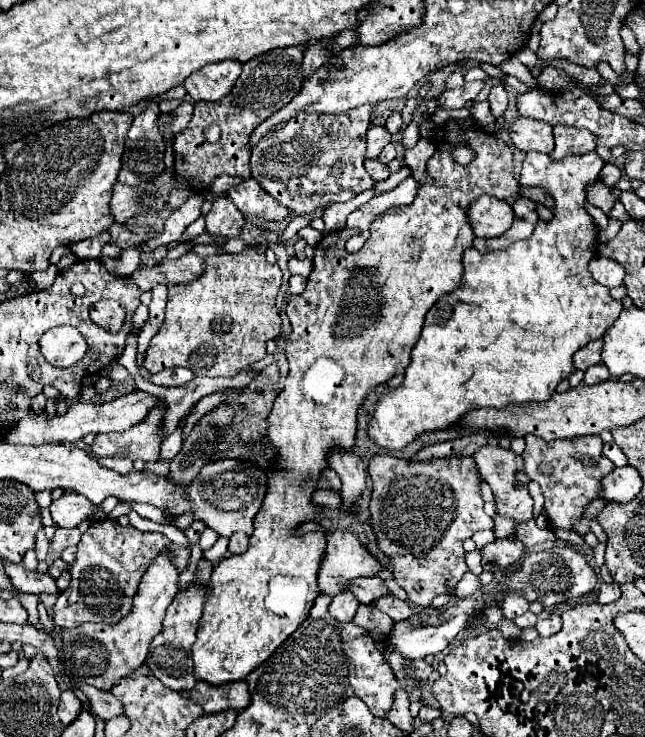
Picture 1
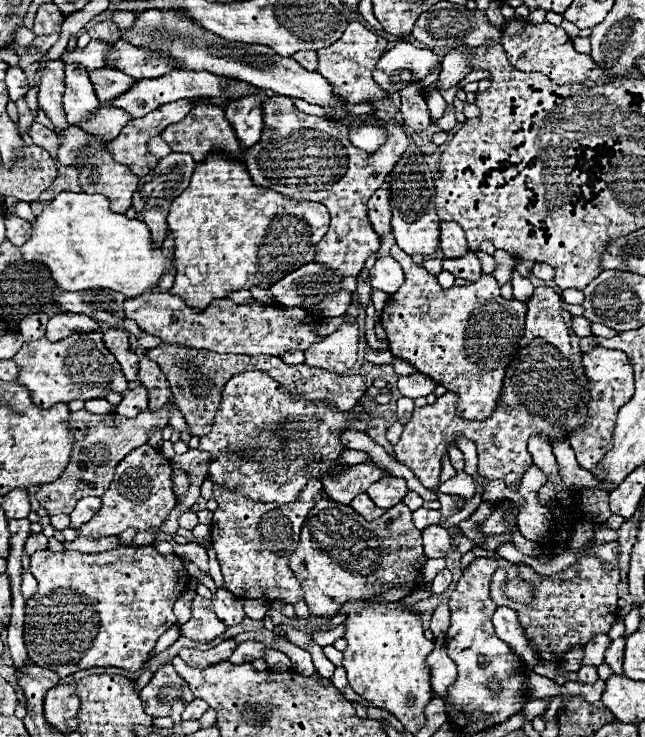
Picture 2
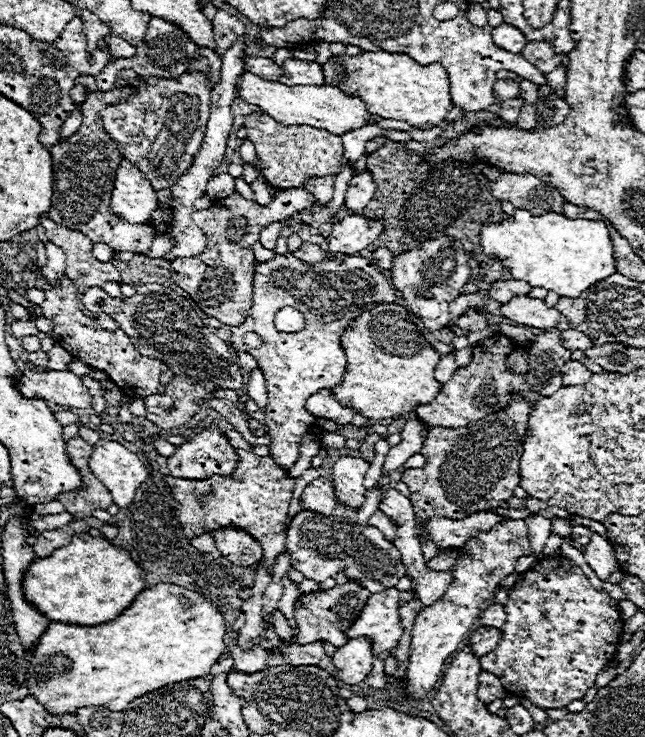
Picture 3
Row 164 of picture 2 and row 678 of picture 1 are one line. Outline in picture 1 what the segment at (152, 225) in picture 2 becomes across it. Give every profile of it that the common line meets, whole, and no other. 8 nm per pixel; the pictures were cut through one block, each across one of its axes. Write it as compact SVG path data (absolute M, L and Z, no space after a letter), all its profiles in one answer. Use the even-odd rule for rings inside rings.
M196 584L190 586L190 590L176 594L174 602L168 606L164 626L162 626L162 640L164 644L150 650L146 664L152 670L152 676L156 676L164 686L170 690L182 692L182 690L192 690L196 680L194 680L194 670L192 670L192 652L190 646L196 640L196 628L198 628L198 618L202 614L202 606L206 602L206 588L198 588Z

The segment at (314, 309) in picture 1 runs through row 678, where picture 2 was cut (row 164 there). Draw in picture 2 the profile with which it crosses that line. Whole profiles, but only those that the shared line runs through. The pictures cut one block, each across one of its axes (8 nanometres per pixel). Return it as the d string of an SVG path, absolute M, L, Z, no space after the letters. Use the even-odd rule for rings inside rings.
M214 152L202 164L196 164L190 186L170 206L168 230L174 234L176 280L168 292L180 296L194 310L204 310L212 300L228 298L236 290L252 290L254 286L268 290L286 274L312 262L314 246L328 232L328 224L330 214L324 204L296 202L274 190L258 188L250 180L244 162L234 162ZM190 266L198 272L186 272Z

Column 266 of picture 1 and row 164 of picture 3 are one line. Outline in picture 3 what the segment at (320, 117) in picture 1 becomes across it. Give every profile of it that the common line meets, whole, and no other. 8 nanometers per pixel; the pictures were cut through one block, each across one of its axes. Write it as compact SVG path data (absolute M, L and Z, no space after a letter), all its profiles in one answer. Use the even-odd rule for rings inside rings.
M192 70L178 78L146 76L144 82L132 86L132 90L132 98L102 110L102 126L116 142L120 154L138 166L156 192L172 188L188 166L192 166L194 152L202 148L206 122L210 118L210 74Z

